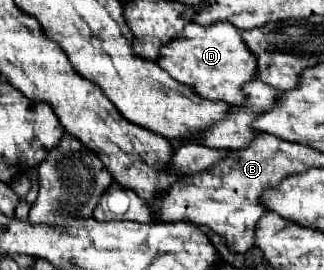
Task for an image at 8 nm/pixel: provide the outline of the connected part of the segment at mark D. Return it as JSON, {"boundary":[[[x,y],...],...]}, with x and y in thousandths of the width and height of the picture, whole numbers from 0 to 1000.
{"boundary":[[[586,81],[537,148],[500,170],[488,244],[556,311],[586,319],[630,370],[741,393],[759,370],[747,319],[784,289],[790,215],[772,200],[765,170],[747,163],[741,111],[704,81],[660,81],[648,96]]]}

